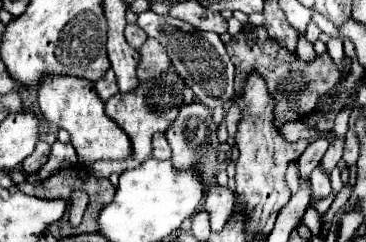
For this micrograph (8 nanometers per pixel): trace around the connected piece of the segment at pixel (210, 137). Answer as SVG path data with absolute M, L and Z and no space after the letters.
M202 103L182 105L176 121L166 131L166 139L172 147L174 167L178 167L180 171L184 171L186 167L198 167L198 171L202 171L202 179L206 179L206 195L208 195L208 189L214 187L214 183L216 183L216 175L220 171L226 171L226 167L228 167L228 163L224 159L220 159L220 155L230 149L228 143L222 143L218 139L218 125L212 119L212 111Z

